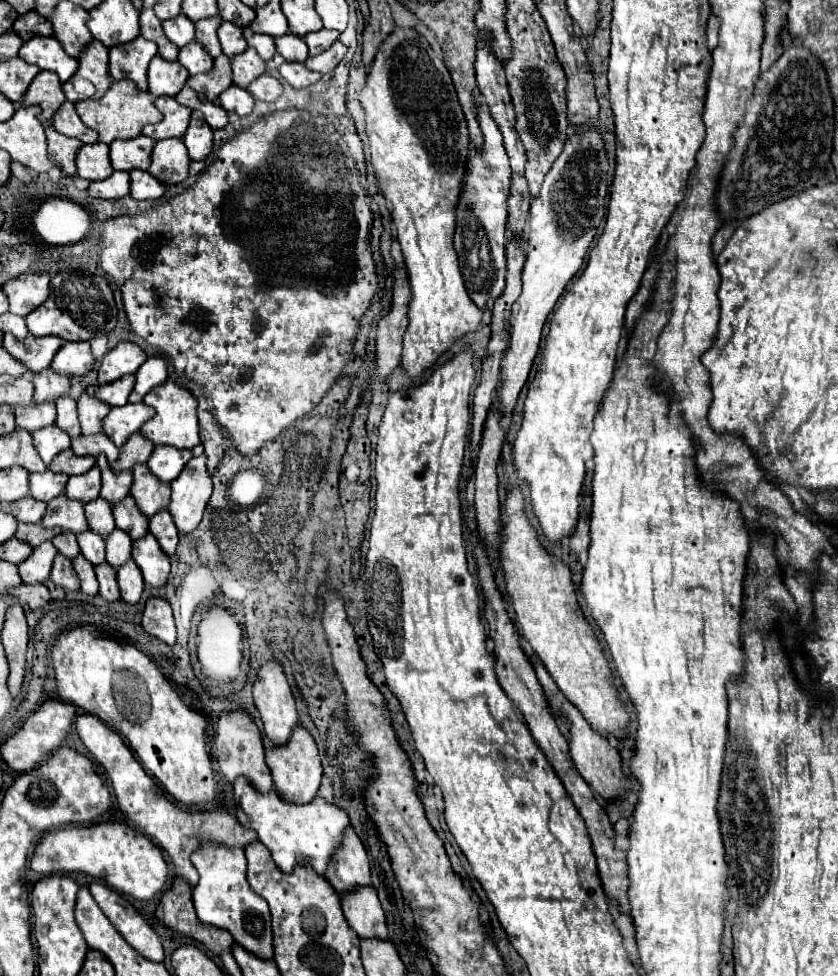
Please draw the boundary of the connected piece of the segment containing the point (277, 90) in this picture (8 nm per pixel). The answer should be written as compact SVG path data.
M262 74L258 76L254 82L250 82L250 86L246 88L256 100L264 100L264 102L274 102L280 94L282 94L282 84L270 76L270 74Z

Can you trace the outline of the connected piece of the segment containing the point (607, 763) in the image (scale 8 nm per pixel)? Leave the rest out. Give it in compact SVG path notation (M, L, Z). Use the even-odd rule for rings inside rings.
M530 654L528 660L532 662L532 666L534 666L534 670L536 670L536 676L538 676L538 680L540 680L540 684L542 684L542 688L544 688L544 692L546 692L546 698L548 698L548 704L550 704L554 716L570 722L570 726L568 726L568 730L566 730L566 732L568 732L568 738L570 738L568 746L570 746L570 756L572 756L574 766L576 766L576 770L580 772L580 776L582 776L582 778L592 786L592 790L594 790L596 794L600 794L602 798L620 798L620 796L624 796L626 790L628 790L628 786L630 786L630 782L624 778L624 774L622 774L622 770L620 770L620 754L618 754L618 750L608 742L606 736L602 736L602 734L598 734L598 732L592 730L592 726L590 726L588 720L580 714L580 710L560 692L560 688L556 686L556 682L552 680L552 676L550 676L548 670L544 668L544 664L536 658L536 654Z

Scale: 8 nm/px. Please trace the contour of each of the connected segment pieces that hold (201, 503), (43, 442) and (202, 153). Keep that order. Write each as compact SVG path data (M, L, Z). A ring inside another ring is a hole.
M206 456L192 458L180 476L170 484L172 500L168 512L182 534L190 534L202 520L206 504L212 496L212 480L206 472Z
M48 426L48 428L36 430L32 434L32 438L34 438L34 446L46 466L50 466L54 456L58 456L60 452L70 448L70 436L64 430L60 430L58 426Z
M198 110L192 112L190 126L188 126L182 140L188 148L190 160L204 160L210 154L210 150L212 150L212 130L204 122L204 116Z

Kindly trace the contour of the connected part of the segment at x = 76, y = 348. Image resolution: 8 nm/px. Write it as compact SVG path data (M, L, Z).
M66 342L54 356L50 368L66 376L88 374L94 368L94 356L90 352L90 344L88 342L78 342L78 344Z

